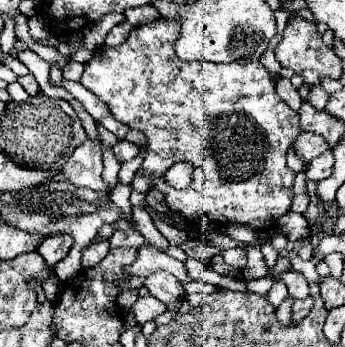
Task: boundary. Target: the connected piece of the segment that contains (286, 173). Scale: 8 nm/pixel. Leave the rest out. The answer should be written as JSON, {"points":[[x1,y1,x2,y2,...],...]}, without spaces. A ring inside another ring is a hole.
{"points":[[166,18,138,26,120,46,104,46,94,54,94,58,86,62,80,84,106,102,118,122,126,122,130,128,146,134,148,148,138,172,154,178,154,188,166,196,166,206,172,212,188,220,206,218,218,224,238,222,256,230,276,228,278,218,290,210,296,174,286,166,286,152,300,134,298,114,276,94,270,74,260,62,182,62,174,52,176,38,178,22,168,22],[176,162,190,162,194,166,192,184,186,190,176,190,164,180,164,172]]}

